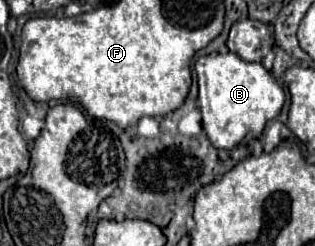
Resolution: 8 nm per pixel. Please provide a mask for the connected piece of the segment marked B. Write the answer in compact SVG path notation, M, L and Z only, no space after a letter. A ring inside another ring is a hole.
M233 52L197 58L195 72L199 80L197 106L201 110L203 130L215 148L231 150L249 132L255 136L261 134L265 124L273 120L285 104L285 92L273 74L259 62L243 62Z

